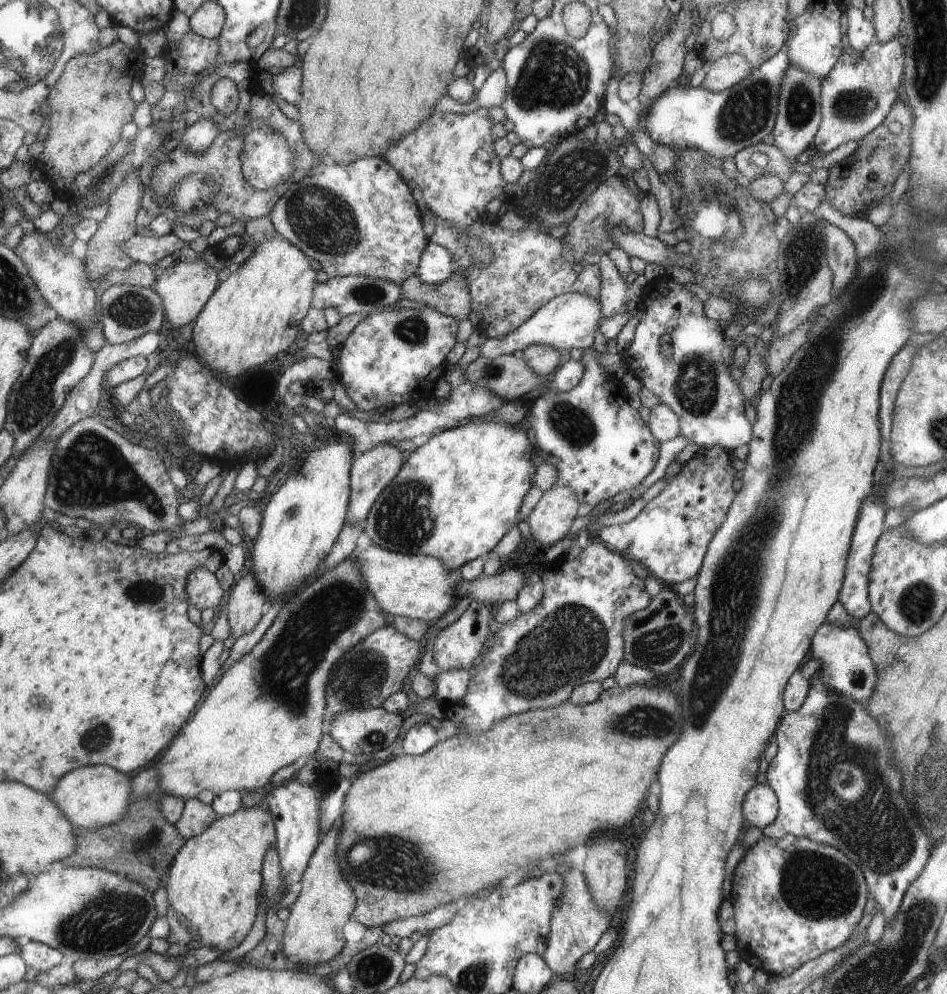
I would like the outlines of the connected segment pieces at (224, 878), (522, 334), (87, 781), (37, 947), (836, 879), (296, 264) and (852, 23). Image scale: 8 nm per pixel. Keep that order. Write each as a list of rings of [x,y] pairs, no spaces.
[[[266,804],[242,806],[235,813],[219,817],[202,834],[186,840],[171,862],[166,888],[167,900],[173,906],[174,915],[183,926],[187,926],[188,930],[192,928],[196,933],[192,938],[193,945],[214,947],[225,952],[237,947],[246,938],[257,915],[258,897],[263,884],[263,862],[277,841],[275,815]]]
[[[566,293],[548,301],[538,313],[533,314],[522,326],[500,338],[489,338],[479,347],[479,354],[488,359],[502,355],[512,355],[524,347],[543,344],[560,350],[592,349],[594,332],[598,330],[603,318],[598,299],[586,293]]]
[[[84,766],[62,777],[50,795],[74,828],[99,829],[117,823],[130,810],[134,802],[131,797],[131,778],[132,776],[110,766]]]
[[[32,940],[23,942],[20,954],[27,966],[38,970],[41,974],[56,968],[57,965],[65,963],[67,960],[60,949]]]
[[[793,834],[779,839],[762,837],[742,857],[735,868],[730,900],[734,908],[736,940],[741,960],[768,975],[790,976],[803,964],[843,945],[854,934],[864,916],[868,889],[865,876],[841,850],[818,844]]]
[[[280,234],[266,238],[257,245],[256,252],[248,260],[243,263],[235,261],[233,273],[226,281],[218,284],[213,296],[196,318],[193,328],[192,340],[202,362],[212,370],[223,372],[224,377],[228,378],[238,378],[236,374],[242,374],[256,364],[260,366],[274,361],[278,352],[288,350],[296,340],[298,326],[310,310],[310,300],[314,298],[316,272],[312,270],[304,251]]]
[[[848,5],[846,18],[846,36],[849,48],[854,52],[864,52],[872,43],[878,42],[873,24],[864,17],[860,9]]]

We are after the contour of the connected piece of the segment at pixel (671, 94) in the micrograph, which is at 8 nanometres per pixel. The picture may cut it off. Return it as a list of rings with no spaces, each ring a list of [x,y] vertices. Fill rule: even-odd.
[[[785,42],[772,58],[755,68],[751,72],[751,76],[740,81],[738,85],[714,92],[702,86],[685,87],[676,83],[674,87],[666,89],[665,93],[649,106],[647,113],[642,115],[640,120],[644,122],[645,131],[654,142],[671,149],[698,149],[723,163],[724,160],[732,158],[743,148],[760,143],[766,138],[766,135],[772,133],[777,117],[780,85],[788,65],[788,49]]]

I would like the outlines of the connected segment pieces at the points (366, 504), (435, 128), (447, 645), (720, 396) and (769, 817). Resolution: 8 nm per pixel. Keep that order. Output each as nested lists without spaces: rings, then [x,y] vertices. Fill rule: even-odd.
[[[393,443],[379,444],[356,457],[351,470],[351,505],[347,514],[347,523],[363,524],[372,505],[382,490],[396,478],[403,465],[401,451]]]
[[[479,107],[468,114],[432,113],[419,129],[390,147],[384,156],[405,179],[418,185],[427,208],[456,229],[470,229],[478,221],[480,208],[486,208],[494,198],[501,199],[502,192],[506,192],[488,109]]]
[[[473,600],[466,611],[453,624],[443,628],[435,636],[433,645],[433,659],[440,671],[450,669],[469,670],[473,668],[474,660],[480,658],[482,648],[485,648],[484,642],[490,634],[490,618],[492,613],[480,601]]]
[[[669,274],[648,282],[638,302],[643,315],[629,348],[620,353],[626,370],[676,413],[681,424],[680,435],[690,442],[701,448],[721,446],[727,451],[734,451],[738,446],[750,443],[754,436],[754,423],[746,415],[747,404],[744,395],[740,394],[738,381],[732,380],[730,376],[730,360],[734,358],[737,345],[725,335],[720,323],[708,318],[703,302],[686,285],[679,284]],[[664,346],[668,352],[672,352],[672,356],[664,354]]]
[[[767,784],[754,786],[744,797],[743,813],[749,826],[763,829],[778,816],[779,804],[776,793]]]

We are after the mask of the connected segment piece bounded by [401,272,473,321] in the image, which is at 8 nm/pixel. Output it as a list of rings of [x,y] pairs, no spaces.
[[[459,272],[439,285],[422,282],[418,278],[408,278],[401,284],[403,298],[412,302],[422,302],[426,307],[439,311],[440,314],[464,321],[470,316],[471,296],[465,277]]]

